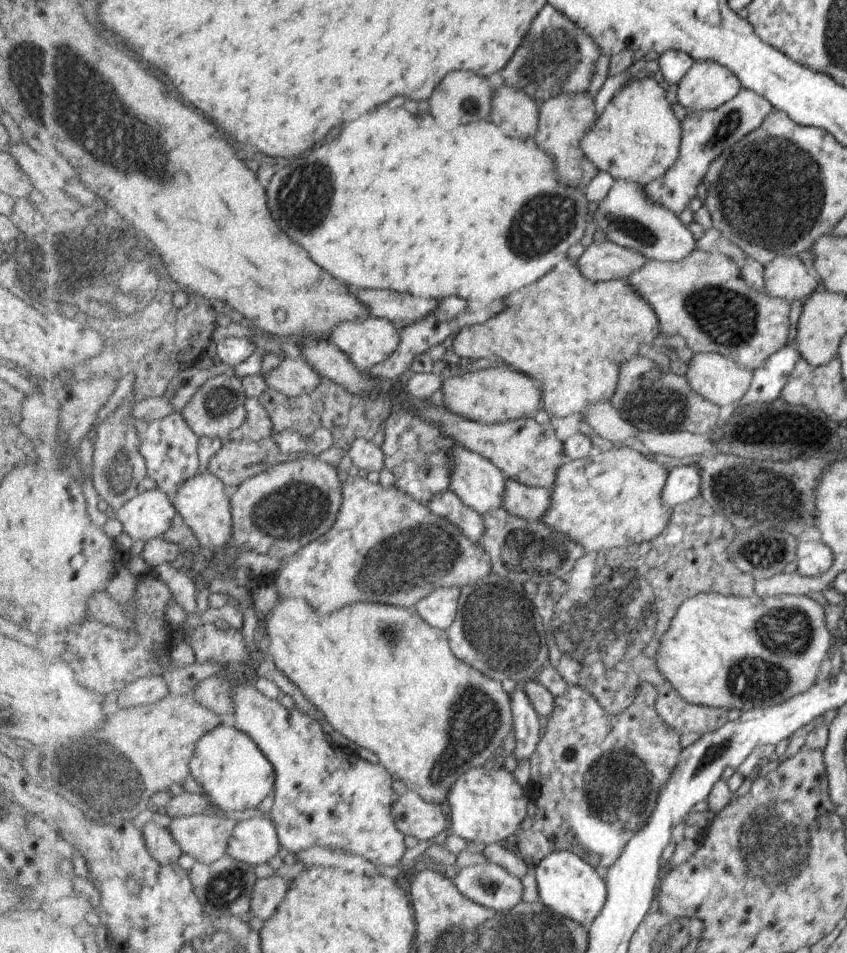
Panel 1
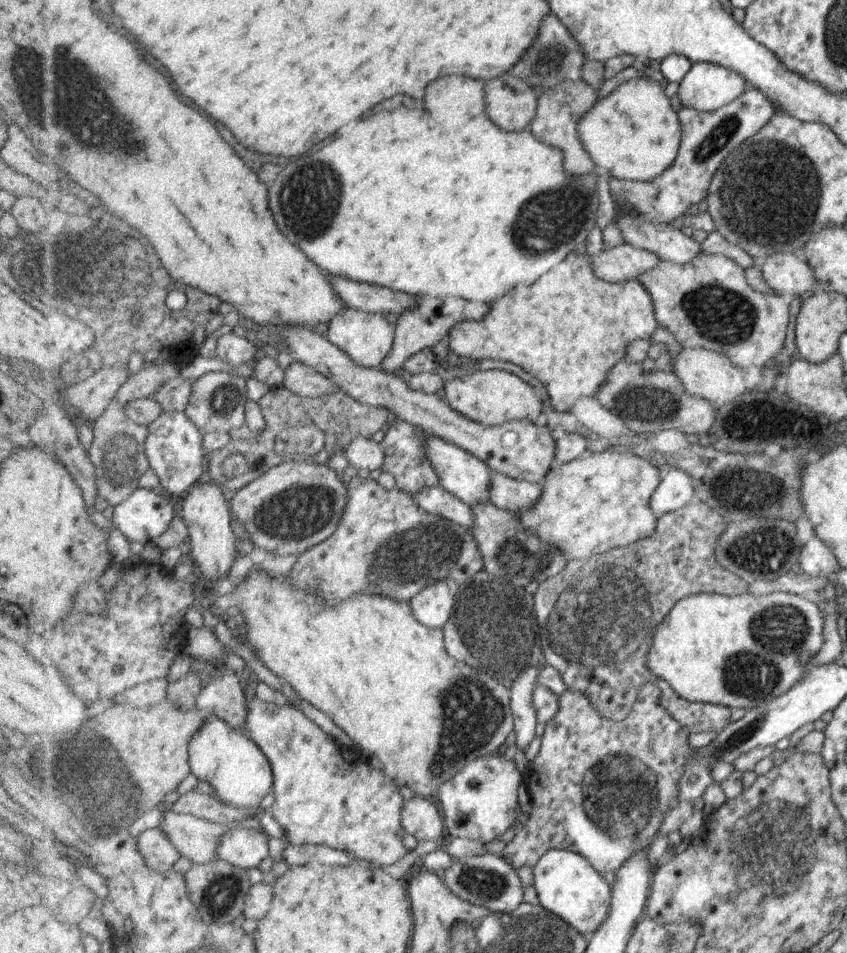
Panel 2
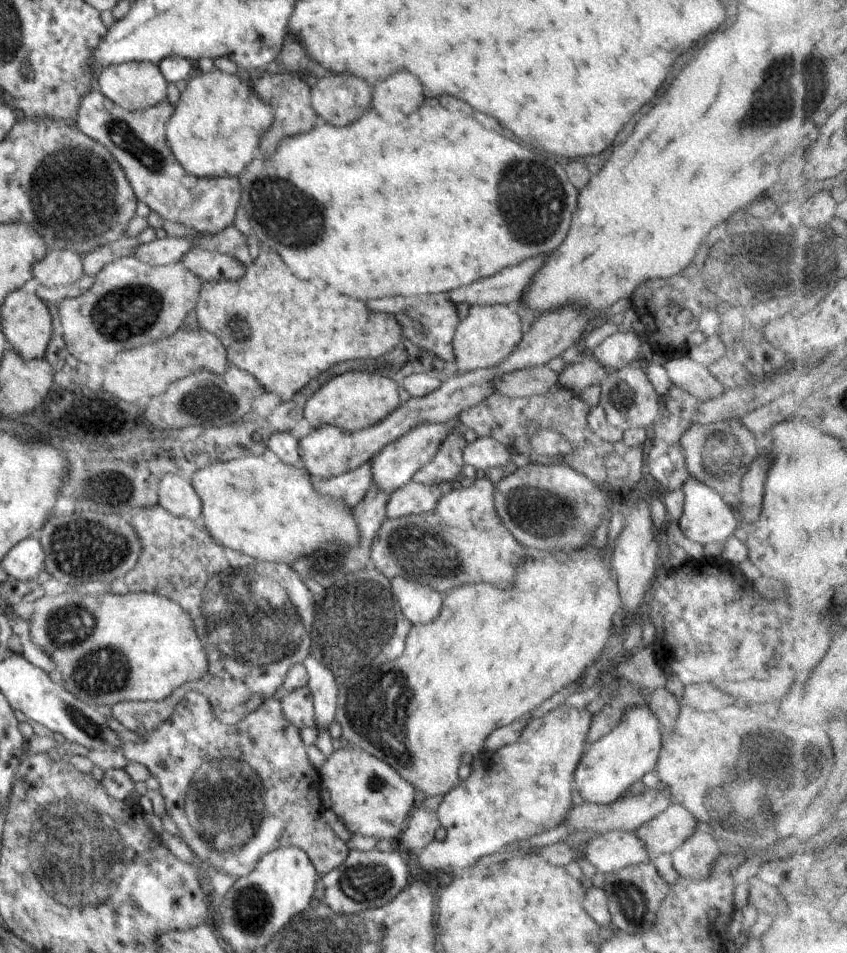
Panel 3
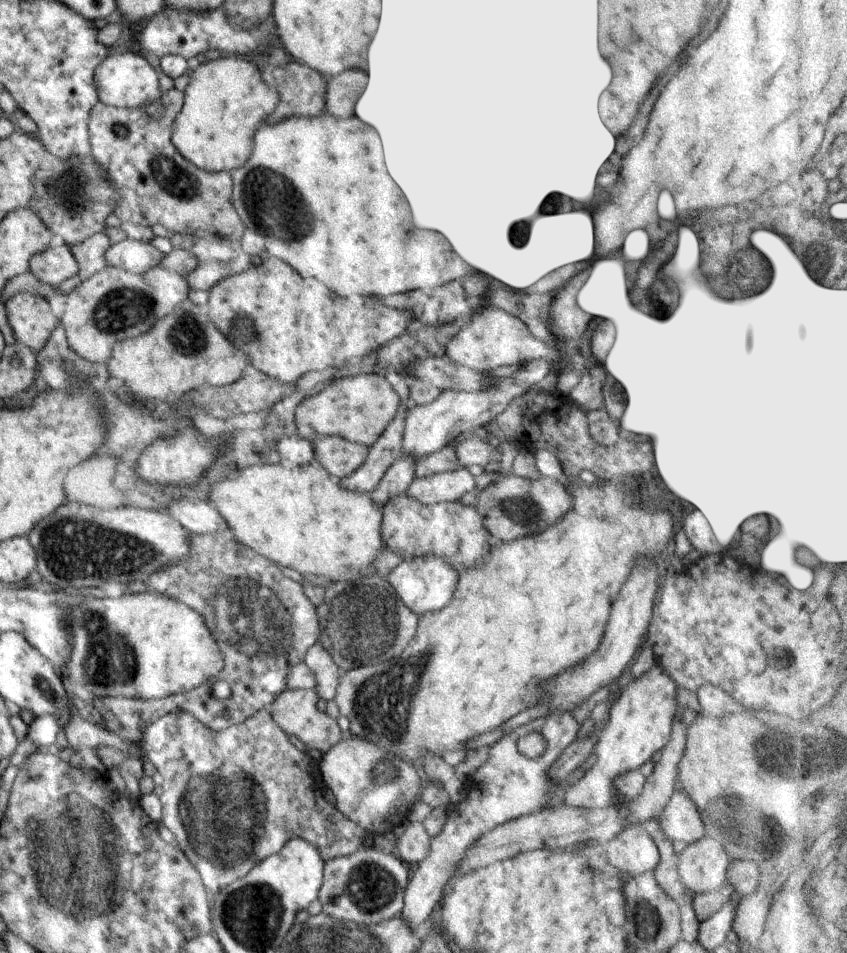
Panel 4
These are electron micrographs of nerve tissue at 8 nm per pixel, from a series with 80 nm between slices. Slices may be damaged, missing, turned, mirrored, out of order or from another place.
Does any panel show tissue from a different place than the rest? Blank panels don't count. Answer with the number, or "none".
none

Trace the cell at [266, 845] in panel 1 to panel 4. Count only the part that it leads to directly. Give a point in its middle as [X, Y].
[630, 850]

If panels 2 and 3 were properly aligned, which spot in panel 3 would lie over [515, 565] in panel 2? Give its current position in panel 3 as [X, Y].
[331, 565]

